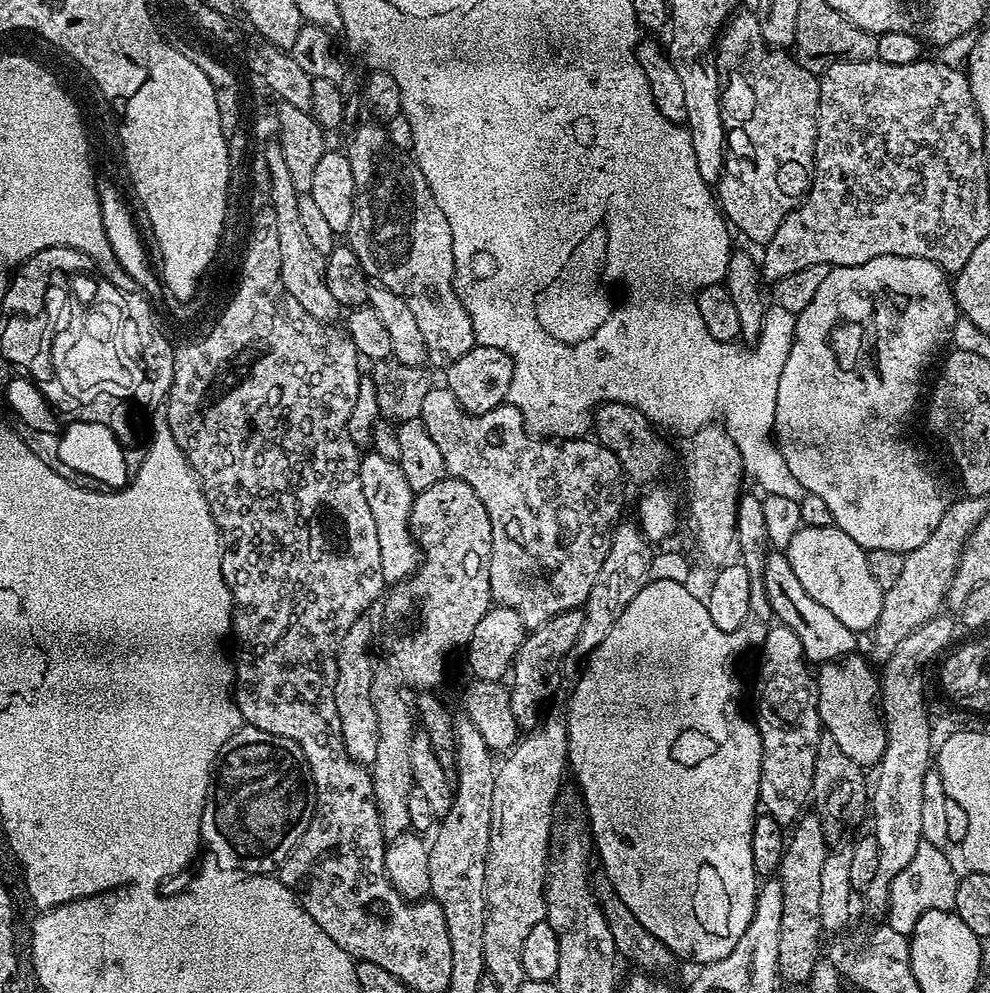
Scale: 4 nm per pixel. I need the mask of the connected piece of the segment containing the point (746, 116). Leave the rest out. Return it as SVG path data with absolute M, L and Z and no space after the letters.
M740 10L733 15L732 19L724 25L714 49L714 64L717 69L722 70L723 80L720 89L720 109L722 110L722 122L724 123L724 135L727 140L726 151L724 153L724 172L721 173L714 192L718 197L718 203L725 220L733 229L736 228L748 240L753 240L757 246L763 245L770 238L774 238L774 230L782 226L782 222L793 210L800 205L801 200L808 194L809 187L816 167L816 115L820 109L820 81L817 73L803 68L796 60L795 55L789 54L783 48L771 48L762 38L762 30L758 30L753 23L754 16L751 11Z

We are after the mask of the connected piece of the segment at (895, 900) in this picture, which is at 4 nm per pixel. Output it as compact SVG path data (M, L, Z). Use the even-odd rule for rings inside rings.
M921 842L914 858L910 858L910 866L906 866L906 870L894 878L888 891L886 922L898 930L898 934L911 937L914 926L918 926L918 918L930 910L951 912L955 909L958 872L952 869L946 852L943 847Z

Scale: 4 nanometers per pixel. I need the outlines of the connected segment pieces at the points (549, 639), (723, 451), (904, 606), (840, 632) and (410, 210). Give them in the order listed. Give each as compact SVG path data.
M571 608L569 612L550 618L542 626L531 629L525 635L522 646L518 646L518 654L512 659L510 669L509 696L511 709L516 718L517 727L524 732L532 731L544 718L548 702L555 694L562 678L563 660L570 654L571 647L578 640L582 630L583 611Z
M713 422L695 429L691 433L692 449L688 452L688 514L692 518L692 532L696 535L696 548L712 570L725 568L740 560L740 543L736 537L736 505L742 495L740 483L745 483L742 454L734 446L734 438L724 431L719 423Z
M960 496L949 504L942 514L934 533L921 546L905 553L901 577L894 586L883 591L880 616L872 629L874 654L879 661L886 661L896 652L903 639L907 638L926 621L939 613L945 603L950 582L960 562L960 556L968 539L970 517L964 512L967 497Z
M769 551L764 557L764 573L759 580L764 583L766 596L770 598L772 615L779 623L798 634L798 642L804 647L804 658L813 665L828 664L857 651L857 633L848 629L826 607L816 602L798 582L793 567L783 551Z
M371 123L358 125L346 147L356 191L354 218L350 218L346 243L358 254L369 281L394 290L410 306L426 342L427 363L444 370L477 345L474 324L452 281L454 246L450 222L434 202L434 194L430 194L430 186L426 186L415 159L392 145L383 123Z

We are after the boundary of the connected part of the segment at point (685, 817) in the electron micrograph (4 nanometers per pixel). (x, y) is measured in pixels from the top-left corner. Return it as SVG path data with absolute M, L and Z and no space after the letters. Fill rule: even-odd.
M652 580L637 597L626 607L625 613L618 618L606 640L588 656L582 671L575 677L576 689L568 700L566 715L568 718L568 768L576 775L580 783L580 792L584 795L584 808L588 811L588 820L592 823L590 836L594 841L598 860L604 863L603 875L614 886L614 890L630 906L634 918L654 934L670 951L673 957L684 960L700 960L701 965L721 960L742 938L746 921L756 909L756 889L758 877L754 870L754 854L750 854L750 834L758 815L760 802L760 763L762 762L762 742L760 732L755 723L745 719L740 724L652 724L652 720L716 720L716 712L708 712L708 708L692 708L692 704L700 704L700 696L708 696L704 704L712 704L712 696L716 700L738 700L736 690L736 664L732 660L724 661L724 640L726 634L714 626L708 613L707 603L691 592L691 587L678 582L662 582ZM668 692L676 692L676 704L672 700L656 700L656 696L668 696ZM668 708L676 708L676 716L668 712Z

